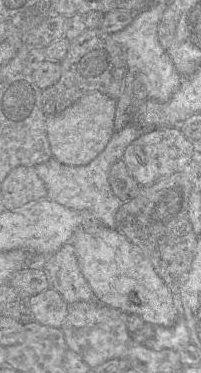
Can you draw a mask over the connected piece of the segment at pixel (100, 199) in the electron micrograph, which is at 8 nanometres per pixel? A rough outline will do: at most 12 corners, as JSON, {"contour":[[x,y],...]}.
{"contour":[[129,123],[90,163],[35,166],[47,198],[116,228],[122,202],[108,176],[144,133]]}

